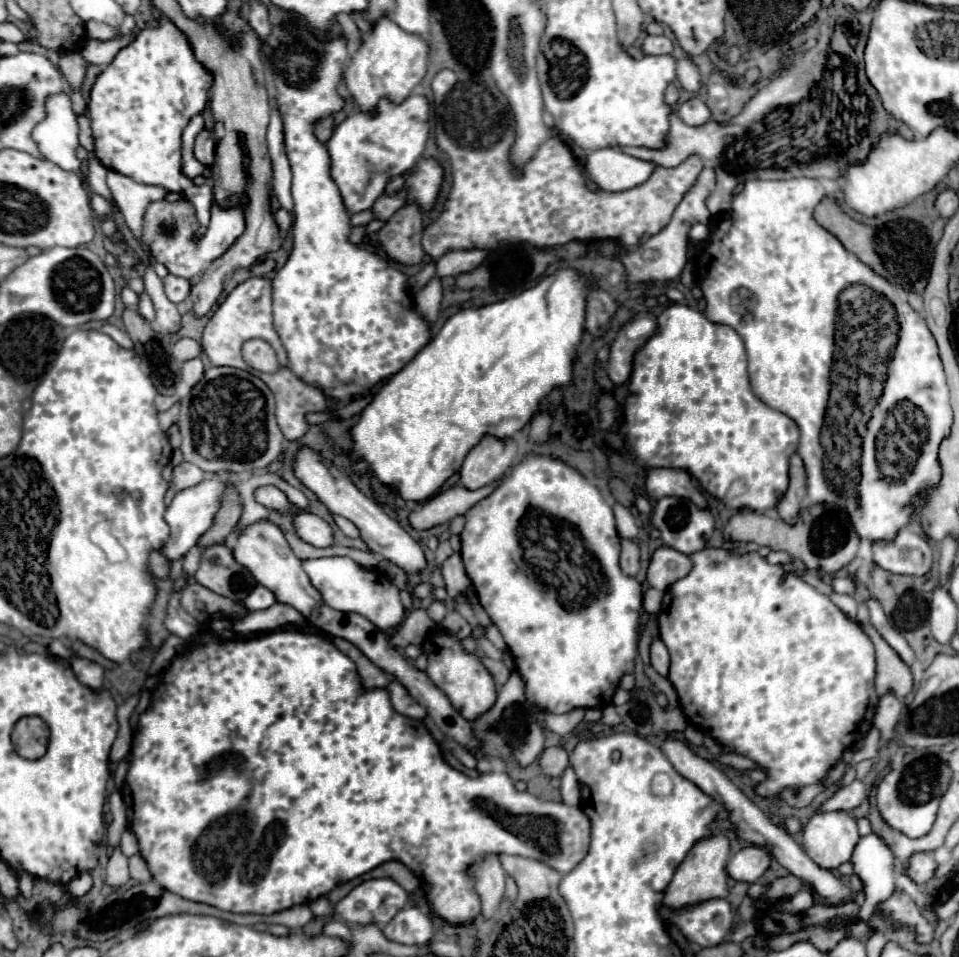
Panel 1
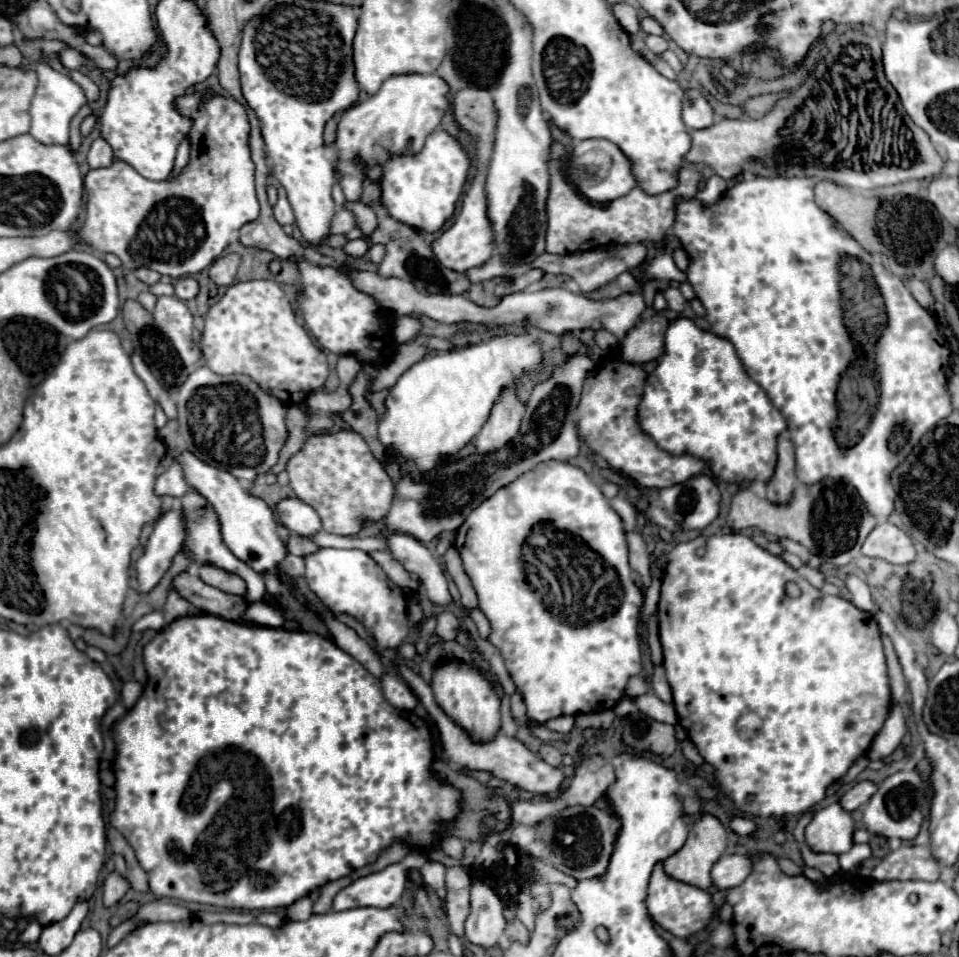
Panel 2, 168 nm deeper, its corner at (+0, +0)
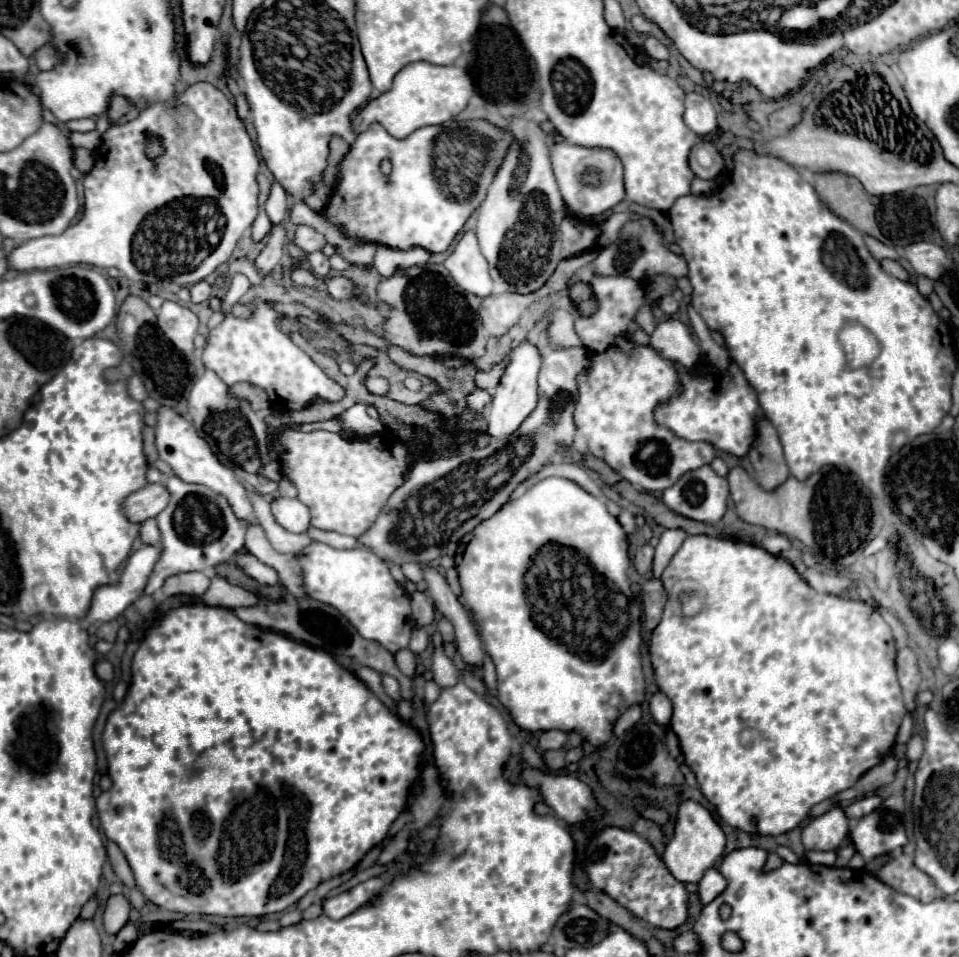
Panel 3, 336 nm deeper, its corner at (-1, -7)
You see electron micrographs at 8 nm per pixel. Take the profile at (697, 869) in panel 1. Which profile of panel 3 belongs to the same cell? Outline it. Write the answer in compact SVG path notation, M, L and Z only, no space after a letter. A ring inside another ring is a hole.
M686 800L680 804L674 838L666 844L662 858L666 868L676 880L684 884L698 884L704 872L710 870L716 864L716 860L720 860L720 856L724 854L724 846L726 846L726 836L718 826L718 822L712 818L712 814L698 802Z

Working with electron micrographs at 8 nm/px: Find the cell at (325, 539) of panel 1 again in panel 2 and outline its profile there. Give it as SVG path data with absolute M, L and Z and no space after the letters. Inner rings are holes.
M295 497L281 499L277 503L277 515L287 529L291 529L293 533L297 533L301 537L311 537L321 529L321 521L319 521L319 515L315 513L315 509L311 509L311 505L303 503Z

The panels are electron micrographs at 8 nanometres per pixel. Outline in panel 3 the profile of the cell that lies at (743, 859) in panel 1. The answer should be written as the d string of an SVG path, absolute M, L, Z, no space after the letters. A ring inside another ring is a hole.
M710 868L704 878L698 884L698 892L700 892L700 900L702 904L712 902L716 896L720 896L728 886L728 880L722 876L722 872L718 868Z

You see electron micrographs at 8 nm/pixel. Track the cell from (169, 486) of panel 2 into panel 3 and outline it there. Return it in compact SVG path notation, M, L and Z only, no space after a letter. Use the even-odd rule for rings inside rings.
M148 484L140 492L134 492L124 502L124 510L128 520L132 522L144 522L146 518L158 516L170 500L170 492L164 484Z

